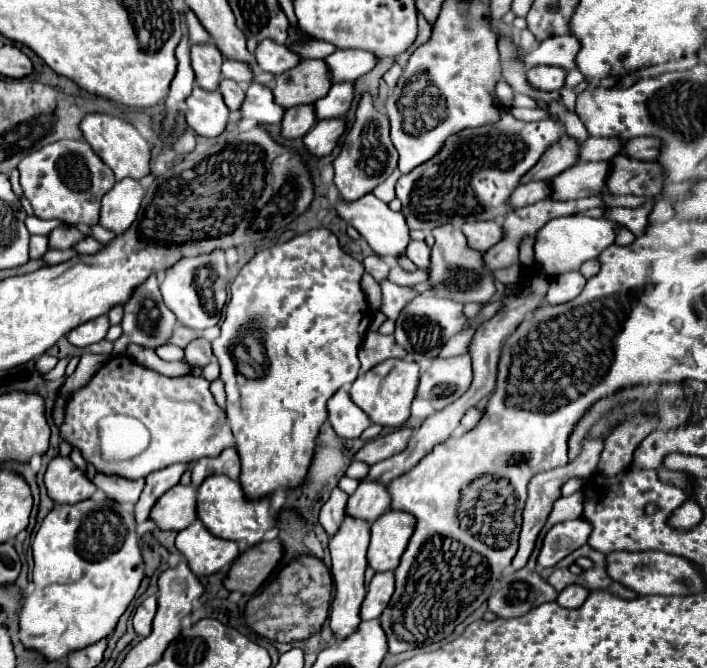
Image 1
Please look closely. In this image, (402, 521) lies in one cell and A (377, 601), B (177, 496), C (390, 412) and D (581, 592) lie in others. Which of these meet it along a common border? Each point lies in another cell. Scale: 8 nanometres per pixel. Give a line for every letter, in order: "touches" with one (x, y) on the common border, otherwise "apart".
A: touches (384, 571)
B: apart
C: apart
D: apart

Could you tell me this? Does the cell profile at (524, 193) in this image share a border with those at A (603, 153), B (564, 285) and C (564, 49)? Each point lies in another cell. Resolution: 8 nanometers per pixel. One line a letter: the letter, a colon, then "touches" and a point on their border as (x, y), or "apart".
A: apart
B: apart
C: apart

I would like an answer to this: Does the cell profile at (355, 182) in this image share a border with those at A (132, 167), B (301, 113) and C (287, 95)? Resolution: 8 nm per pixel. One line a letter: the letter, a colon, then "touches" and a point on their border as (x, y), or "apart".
A: apart
B: apart
C: apart

